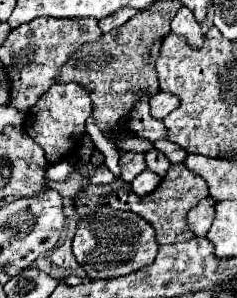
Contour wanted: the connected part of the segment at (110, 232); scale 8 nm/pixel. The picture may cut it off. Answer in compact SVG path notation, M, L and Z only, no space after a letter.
M101 207L93 215L83 217L73 237L73 255L89 279L113 279L147 267L153 263L157 251L159 243L151 223L135 213L115 211L111 207Z

